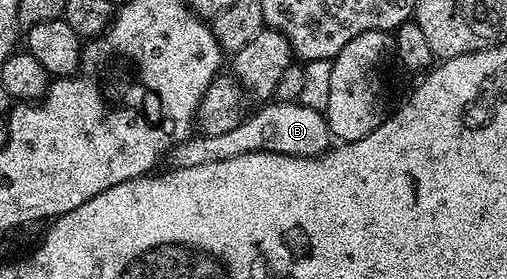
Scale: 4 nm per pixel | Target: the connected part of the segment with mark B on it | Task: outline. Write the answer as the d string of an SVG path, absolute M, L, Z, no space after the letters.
M277 101L276 103L265 103L262 104L260 108L261 110L259 110L258 113L250 112L248 116L241 120L239 127L231 127L231 131L223 131L223 135L211 135L210 137L206 137L204 135L190 135L187 140L181 141L175 148L169 150L167 161L170 162L168 164L174 169L182 169L183 167L199 167L203 163L219 163L223 159L235 159L237 155L247 155L248 153L282 153L283 155L291 155L292 157L318 157L318 155L326 152L326 150L330 148L329 141L331 142L331 134L329 132L329 124L325 122L325 115L322 110L303 107L298 102L281 101Z

